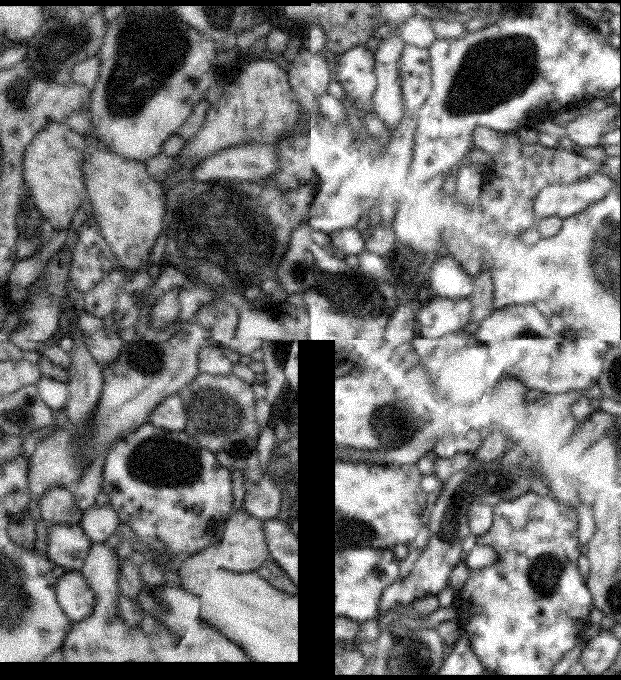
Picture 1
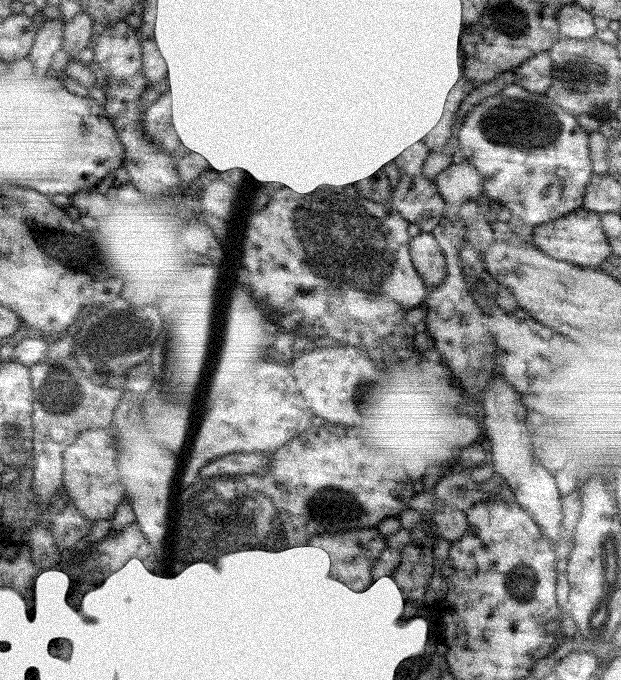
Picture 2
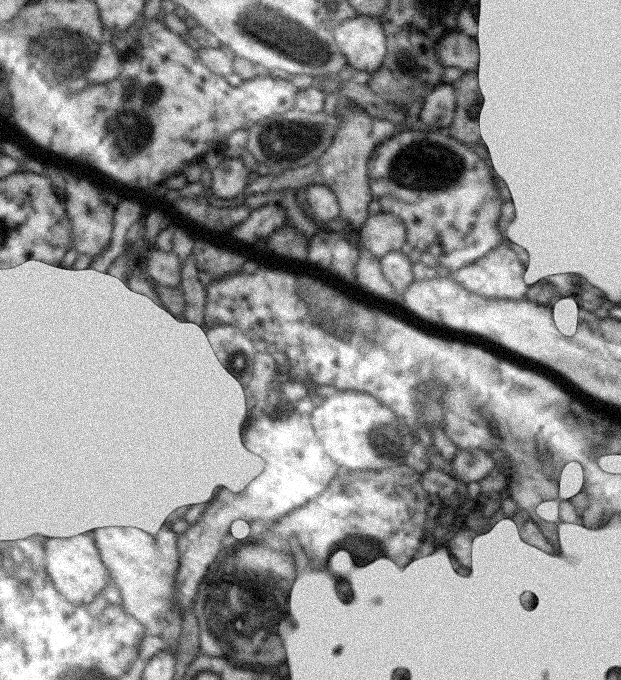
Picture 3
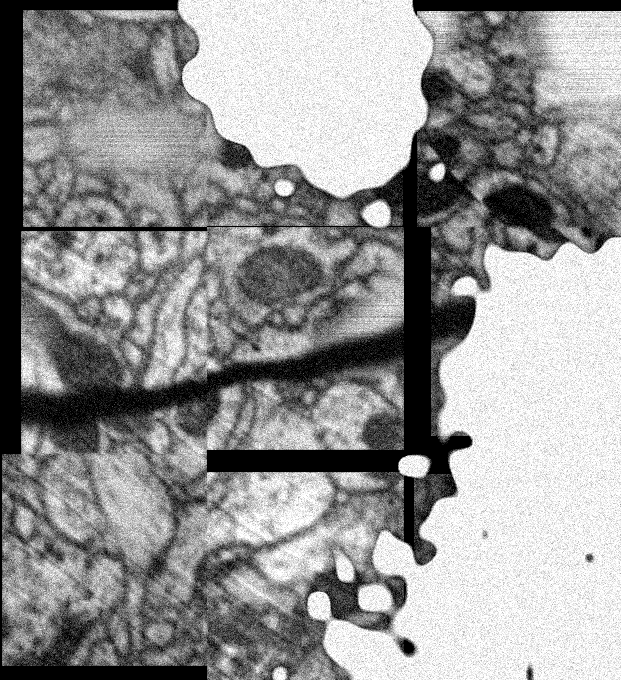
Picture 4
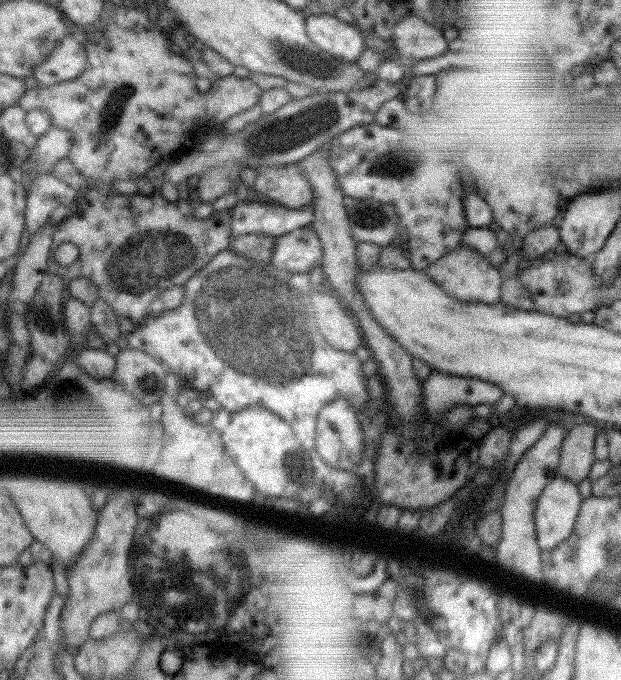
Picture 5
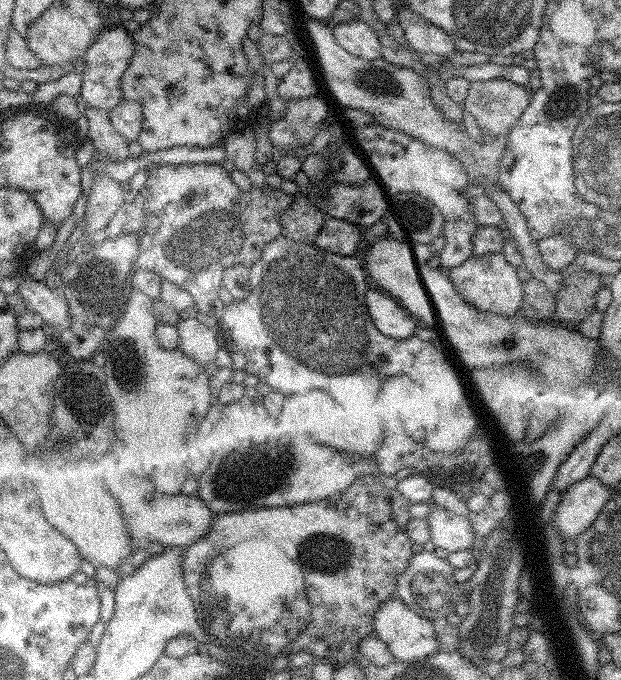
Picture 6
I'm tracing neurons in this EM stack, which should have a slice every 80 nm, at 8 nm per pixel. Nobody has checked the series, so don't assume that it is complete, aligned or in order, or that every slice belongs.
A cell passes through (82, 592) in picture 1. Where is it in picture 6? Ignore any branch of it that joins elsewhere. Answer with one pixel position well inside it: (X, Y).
(395, 324)

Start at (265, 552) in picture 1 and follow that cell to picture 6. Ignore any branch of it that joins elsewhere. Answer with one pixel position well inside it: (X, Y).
(490, 284)

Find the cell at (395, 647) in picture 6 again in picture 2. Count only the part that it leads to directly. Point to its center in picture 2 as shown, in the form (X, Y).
(341, 562)

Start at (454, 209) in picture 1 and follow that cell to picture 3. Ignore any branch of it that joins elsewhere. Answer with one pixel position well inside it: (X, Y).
(166, 268)

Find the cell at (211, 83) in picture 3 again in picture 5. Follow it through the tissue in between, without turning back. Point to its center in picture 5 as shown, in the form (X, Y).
(137, 101)

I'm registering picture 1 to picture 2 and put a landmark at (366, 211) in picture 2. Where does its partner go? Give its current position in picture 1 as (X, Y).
(13, 554)

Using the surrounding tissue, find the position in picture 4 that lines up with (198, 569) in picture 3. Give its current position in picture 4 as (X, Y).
(202, 548)

